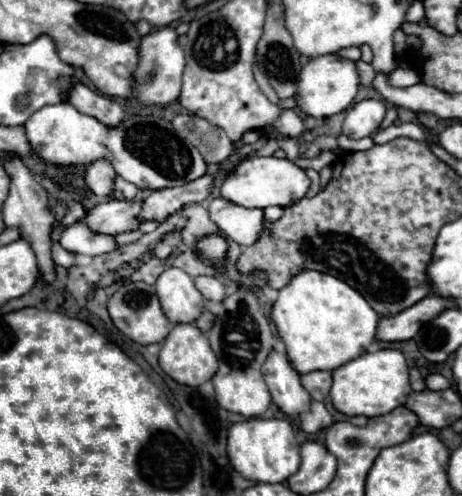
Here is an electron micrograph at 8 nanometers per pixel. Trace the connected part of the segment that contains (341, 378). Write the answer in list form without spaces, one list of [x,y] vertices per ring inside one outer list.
[[[378,350],[364,352],[356,360],[342,364],[332,372],[330,400],[334,408],[346,416],[382,416],[402,406],[408,394],[412,392],[408,382],[408,364],[400,350]]]

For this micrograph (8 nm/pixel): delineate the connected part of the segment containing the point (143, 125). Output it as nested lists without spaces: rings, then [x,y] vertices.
[[[60,102],[34,112],[24,122],[24,130],[32,152],[40,160],[56,166],[70,166],[92,164],[98,158],[108,158],[118,176],[142,190],[188,184],[206,172],[206,162],[200,152],[192,144],[184,144],[168,120],[156,116],[132,116],[118,128],[106,128],[96,118],[78,112],[72,104]]]

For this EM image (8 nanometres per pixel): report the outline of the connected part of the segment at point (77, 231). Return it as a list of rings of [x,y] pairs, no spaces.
[[[76,222],[74,226],[66,228],[58,242],[68,252],[82,256],[98,256],[104,252],[112,252],[112,248],[118,246],[112,236],[100,236],[92,232],[84,222]]]

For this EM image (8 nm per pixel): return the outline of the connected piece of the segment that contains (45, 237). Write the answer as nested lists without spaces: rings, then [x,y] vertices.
[[[8,156],[2,160],[2,166],[4,170],[8,172],[10,176],[10,194],[2,206],[2,216],[4,216],[4,224],[8,228],[20,228],[20,234],[24,240],[28,240],[36,252],[36,258],[38,258],[38,266],[40,266],[40,272],[42,272],[42,278],[46,282],[52,282],[52,278],[56,278],[56,272],[54,272],[54,262],[50,258],[50,232],[54,228],[54,214],[50,210],[50,194],[34,180],[32,172],[24,166],[24,162],[18,158],[18,156]]]

